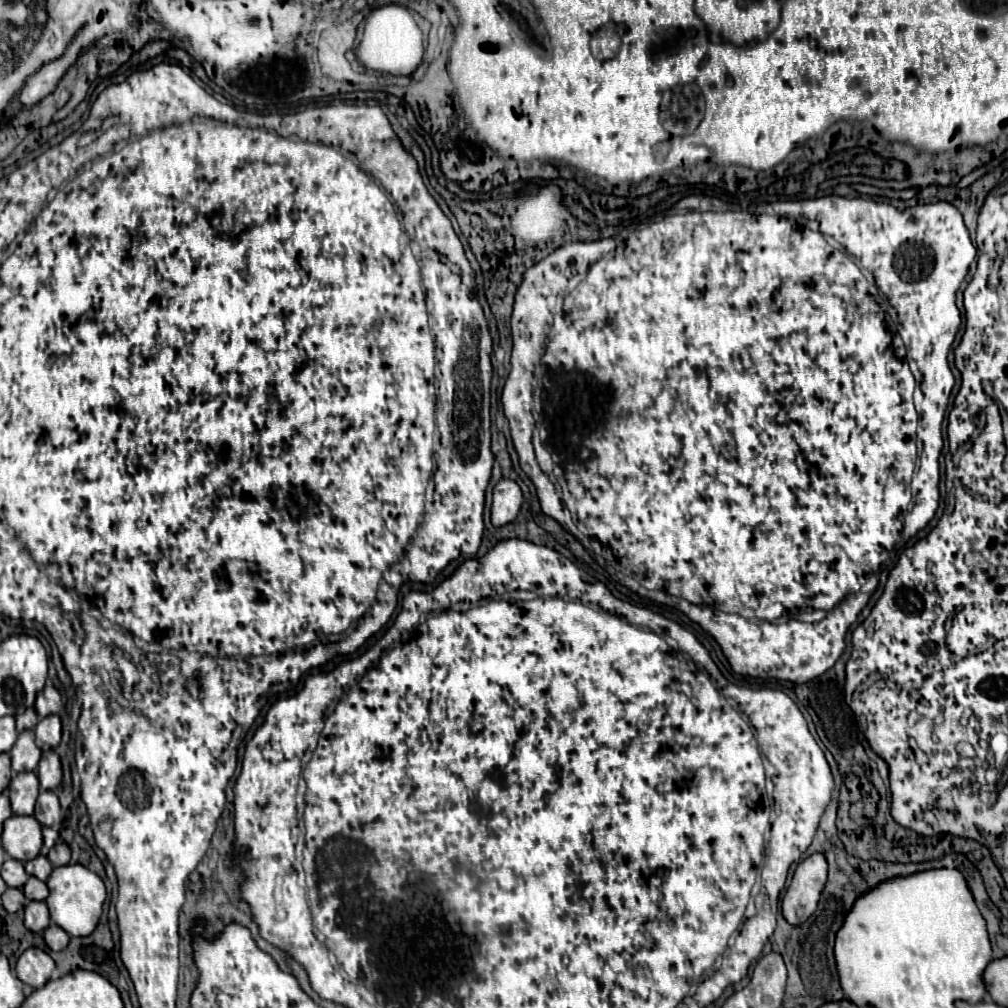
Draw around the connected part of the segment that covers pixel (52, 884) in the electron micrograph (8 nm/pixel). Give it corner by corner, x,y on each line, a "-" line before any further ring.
65,865
53,869
51,877
47,879
47,887
49,887
49,897
45,899
45,903
49,907
51,919
71,937
91,935
103,911
103,901
105,901
103,881
83,865

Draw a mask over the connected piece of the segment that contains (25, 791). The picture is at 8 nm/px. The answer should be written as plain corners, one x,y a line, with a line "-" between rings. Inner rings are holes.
33,771
31,773
17,773
11,779
7,795
11,799
11,809
15,815
33,815
33,805
39,795
37,775

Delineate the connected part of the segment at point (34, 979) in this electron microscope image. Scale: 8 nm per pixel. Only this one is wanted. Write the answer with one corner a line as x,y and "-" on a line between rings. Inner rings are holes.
35,947
27,949
17,961
17,977
25,985
31,985
33,989
43,987
49,981
53,969
55,969
53,959
45,951

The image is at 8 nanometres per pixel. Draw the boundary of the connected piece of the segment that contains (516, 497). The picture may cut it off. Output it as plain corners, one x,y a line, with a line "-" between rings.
501,479
493,487
493,503
491,503
491,523
495,527
511,523
523,503
523,493
519,485
511,479

